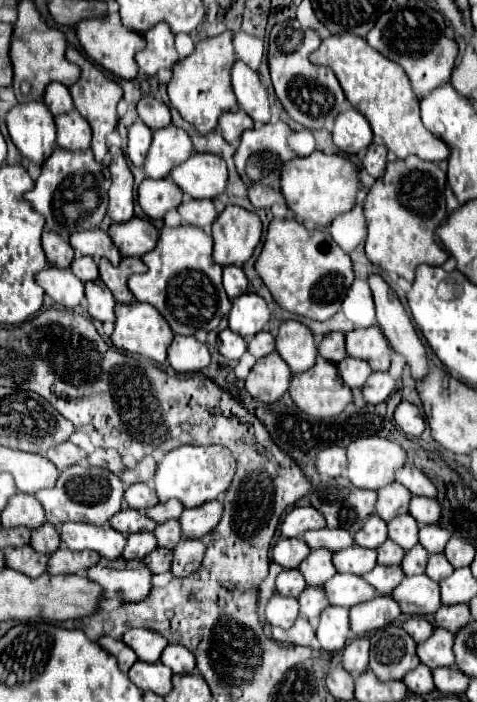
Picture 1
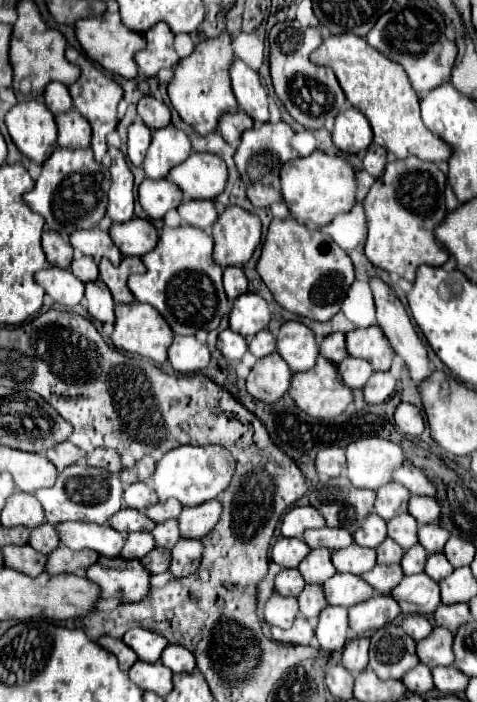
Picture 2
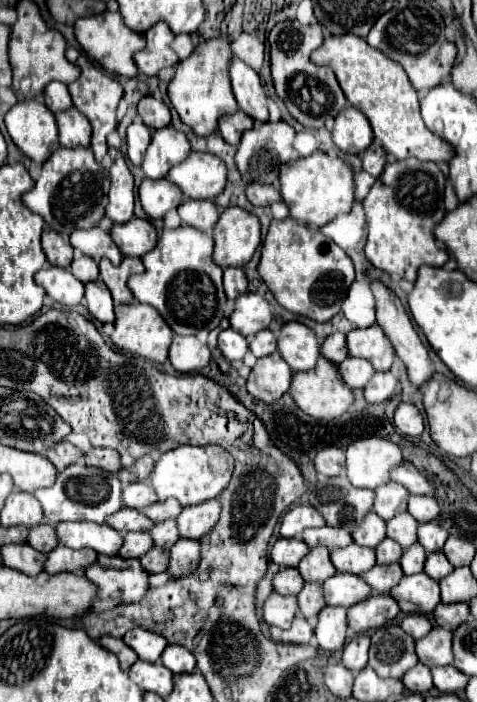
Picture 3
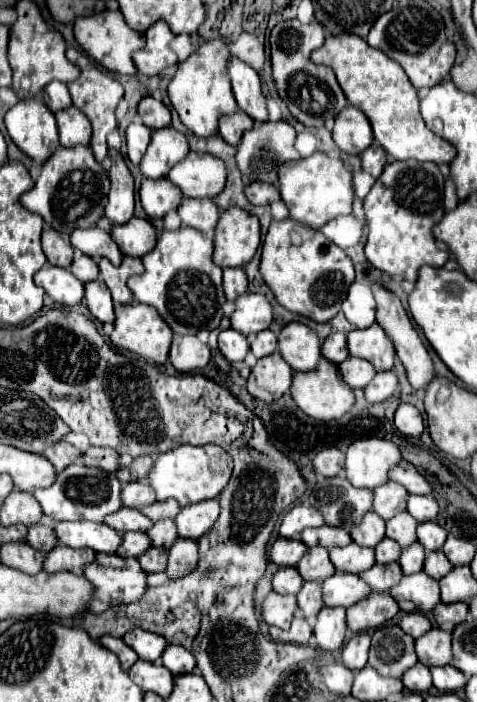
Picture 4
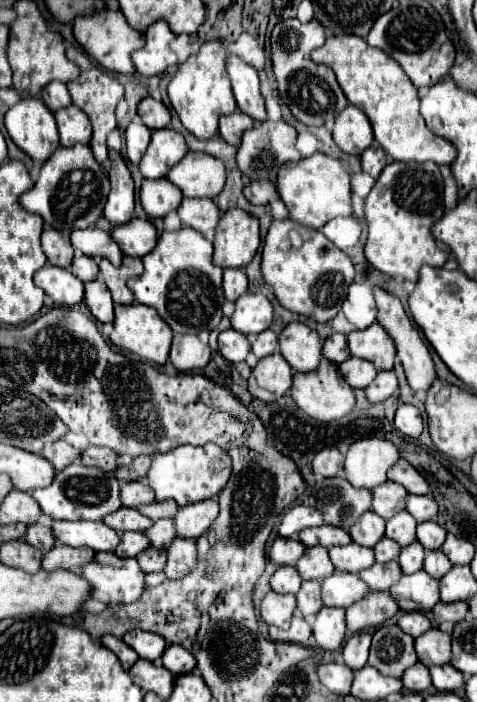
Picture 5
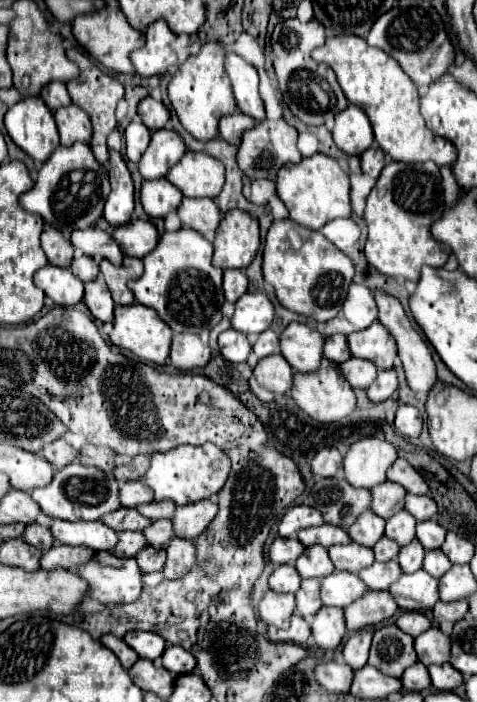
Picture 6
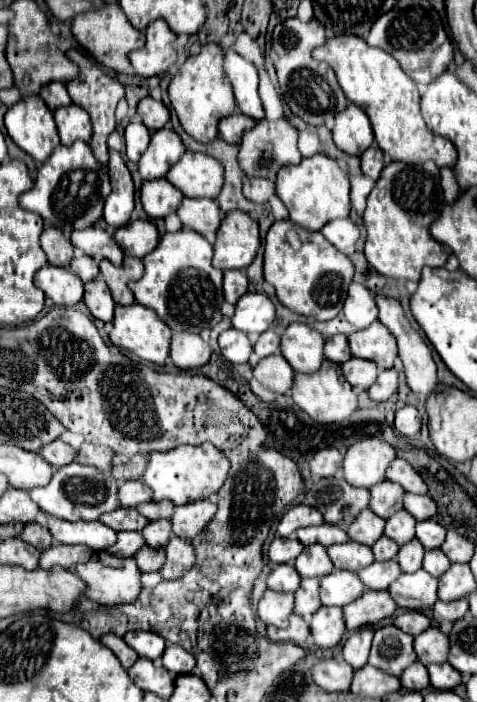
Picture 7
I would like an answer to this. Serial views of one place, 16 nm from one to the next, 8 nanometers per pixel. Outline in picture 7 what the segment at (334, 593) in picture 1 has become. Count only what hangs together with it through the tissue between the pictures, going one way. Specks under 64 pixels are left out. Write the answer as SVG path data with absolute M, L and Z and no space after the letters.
M332 570L320 580L320 600L324 606L346 606L362 596L364 584L356 572Z

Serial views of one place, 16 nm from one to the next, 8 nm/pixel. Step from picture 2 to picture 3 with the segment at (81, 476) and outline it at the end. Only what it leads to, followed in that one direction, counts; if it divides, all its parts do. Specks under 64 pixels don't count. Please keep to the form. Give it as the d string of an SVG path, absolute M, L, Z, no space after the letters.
M72 464L66 470L62 470L50 488L36 490L36 500L42 504L42 510L50 522L62 522L62 520L90 520L104 524L106 516L118 512L122 508L122 484L116 478L116 474L90 468L84 464Z

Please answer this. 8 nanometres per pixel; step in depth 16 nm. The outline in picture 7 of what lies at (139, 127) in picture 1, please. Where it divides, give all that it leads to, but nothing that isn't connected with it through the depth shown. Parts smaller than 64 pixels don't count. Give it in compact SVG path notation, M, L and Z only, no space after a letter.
M134 120L134 122L130 122L126 126L124 140L126 140L126 156L128 156L128 160L138 162L142 152L148 148L150 130L140 120Z

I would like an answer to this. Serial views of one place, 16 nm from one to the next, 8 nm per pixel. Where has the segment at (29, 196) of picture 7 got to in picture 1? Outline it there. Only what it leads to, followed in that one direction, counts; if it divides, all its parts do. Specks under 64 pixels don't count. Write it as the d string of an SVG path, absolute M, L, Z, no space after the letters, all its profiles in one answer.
M56 148L56 152L52 152L52 156L44 162L36 186L24 196L32 208L44 216L46 228L68 236L76 230L92 230L102 222L108 206L108 188L110 176L108 172L102 172L102 164L94 160L90 150L72 152Z

